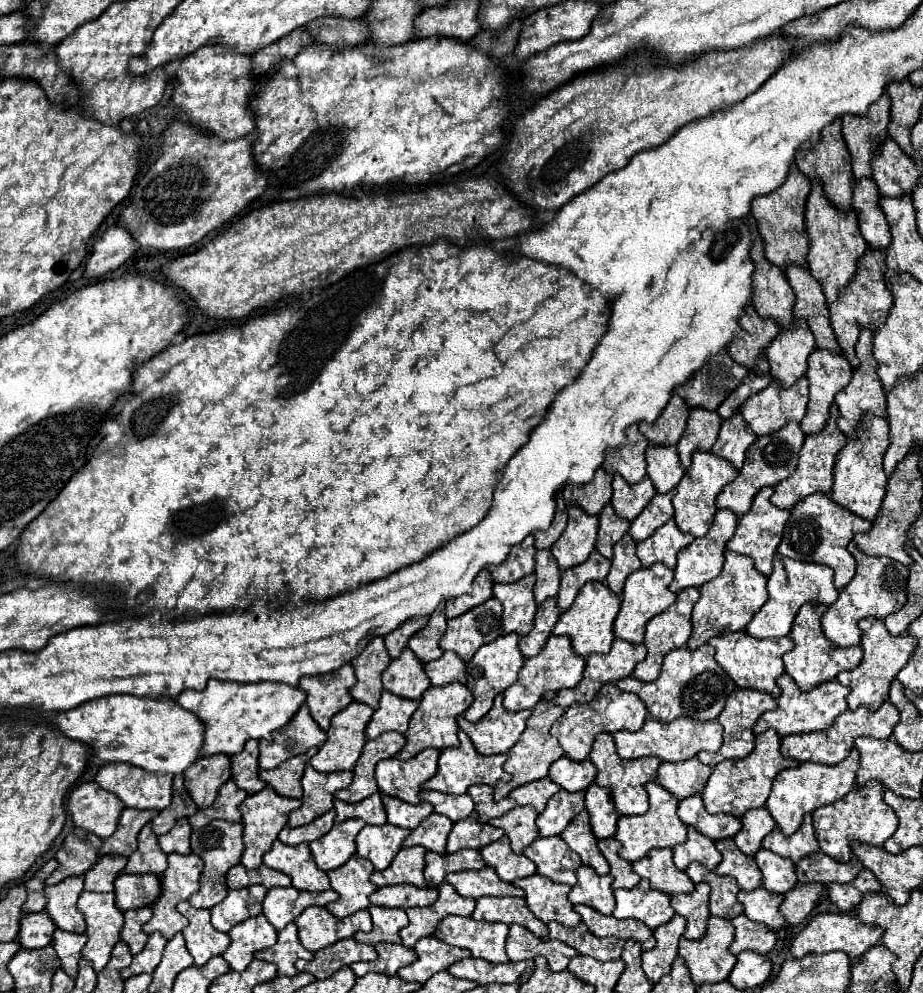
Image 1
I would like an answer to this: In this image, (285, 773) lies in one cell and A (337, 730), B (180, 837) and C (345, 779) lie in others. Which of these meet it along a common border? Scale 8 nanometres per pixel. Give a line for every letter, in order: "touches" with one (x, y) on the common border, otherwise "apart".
A: touches (313, 755)
B: apart
C: touches (301, 779)

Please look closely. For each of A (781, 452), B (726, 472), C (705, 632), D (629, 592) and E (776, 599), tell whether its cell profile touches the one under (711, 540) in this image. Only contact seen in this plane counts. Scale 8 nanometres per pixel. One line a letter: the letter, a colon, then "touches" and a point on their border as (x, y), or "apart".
A: touches (729, 509)
B: touches (709, 527)
C: touches (720, 570)
D: touches (670, 582)
E: apart

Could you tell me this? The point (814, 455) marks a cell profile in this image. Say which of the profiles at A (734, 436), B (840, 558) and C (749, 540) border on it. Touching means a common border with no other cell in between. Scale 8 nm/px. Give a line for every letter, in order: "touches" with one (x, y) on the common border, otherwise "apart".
A: apart
B: touches (809, 495)
C: touches (774, 504)

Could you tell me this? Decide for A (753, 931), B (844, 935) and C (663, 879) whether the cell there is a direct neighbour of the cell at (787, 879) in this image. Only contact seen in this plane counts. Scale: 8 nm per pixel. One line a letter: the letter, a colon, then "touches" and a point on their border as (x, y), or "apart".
A: apart
B: apart
C: apart

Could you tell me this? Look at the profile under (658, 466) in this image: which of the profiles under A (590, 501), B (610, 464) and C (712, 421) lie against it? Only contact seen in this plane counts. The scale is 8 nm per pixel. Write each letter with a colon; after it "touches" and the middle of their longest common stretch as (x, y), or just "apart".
A: apart
B: touches (646, 459)
C: touches (679, 457)

